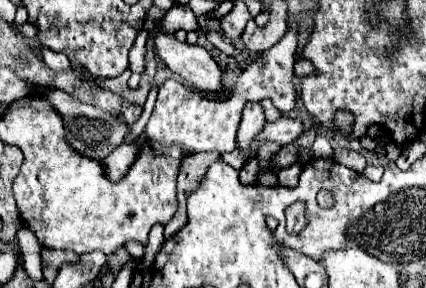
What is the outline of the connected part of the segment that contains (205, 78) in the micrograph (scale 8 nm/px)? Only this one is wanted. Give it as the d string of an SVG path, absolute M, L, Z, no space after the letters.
M158 34L154 38L154 48L164 64L174 74L184 78L186 84L208 94L222 92L224 72L206 48L178 42L174 36L168 34Z

